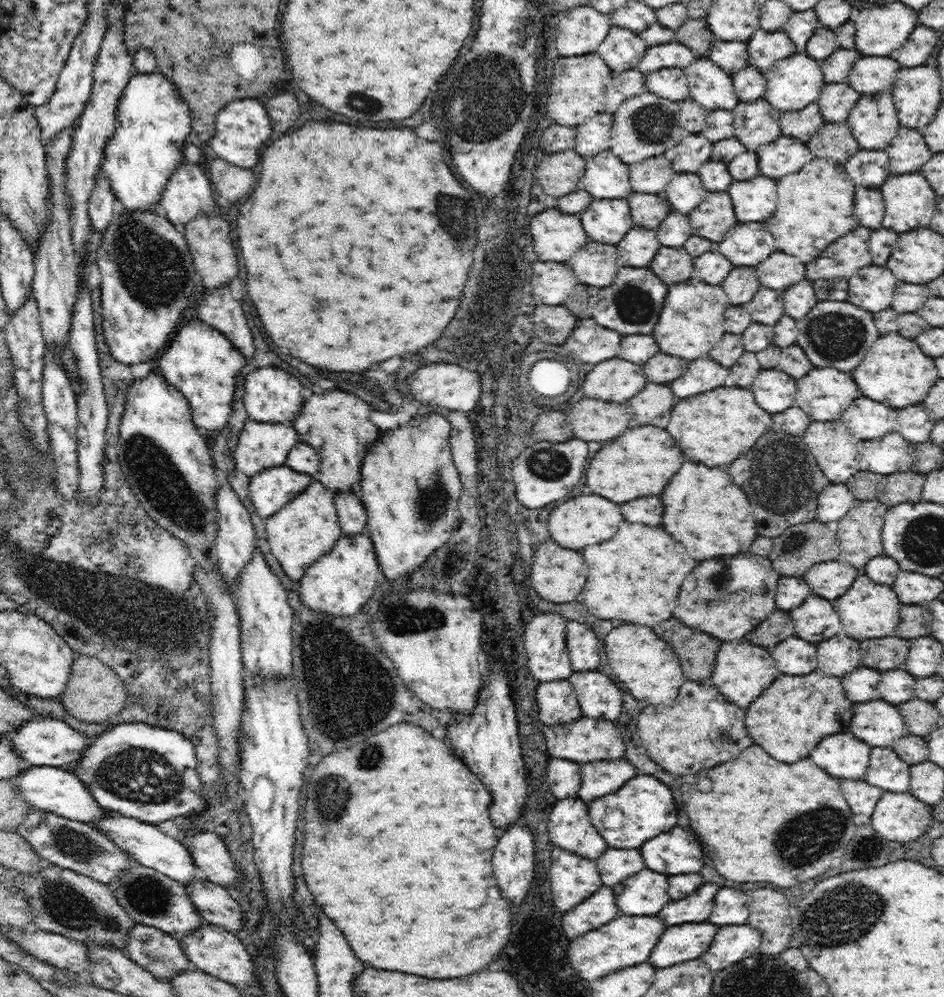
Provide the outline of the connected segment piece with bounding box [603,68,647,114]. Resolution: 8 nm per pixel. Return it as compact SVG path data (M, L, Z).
M637 68L614 75L606 83L603 111L613 114L622 102L639 96L646 90L646 76Z

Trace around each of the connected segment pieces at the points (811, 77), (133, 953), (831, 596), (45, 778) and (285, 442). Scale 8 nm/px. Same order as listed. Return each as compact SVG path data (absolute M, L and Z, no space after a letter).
M794 53L776 62L766 73L766 88L764 99L779 111L800 110L809 104L817 102L827 83L823 78L821 62L806 53Z
M135 923L128 931L125 952L160 980L171 980L174 975L192 968L181 941L144 923Z
M829 560L811 566L804 577L814 595L834 601L848 592L858 574L856 567L848 563Z
M28 766L14 781L24 800L36 809L85 823L90 823L102 815L110 815L110 811L96 802L88 787L84 786L72 770L55 766Z
M248 418L236 446L236 468L251 477L285 464L287 454L298 444L298 433L292 426Z

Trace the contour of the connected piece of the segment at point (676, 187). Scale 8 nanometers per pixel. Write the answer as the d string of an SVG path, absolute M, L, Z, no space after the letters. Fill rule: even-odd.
M673 173L663 195L669 200L672 211L688 214L705 199L707 190L698 173Z

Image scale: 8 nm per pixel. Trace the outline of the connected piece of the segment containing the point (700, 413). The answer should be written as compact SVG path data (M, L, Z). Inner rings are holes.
M720 386L716 390L698 394L696 398L692 396L680 400L672 410L668 432L676 438L684 456L690 460L698 460L708 466L728 466L748 452L768 428L772 429L771 415L760 410L751 389Z

